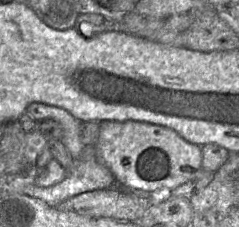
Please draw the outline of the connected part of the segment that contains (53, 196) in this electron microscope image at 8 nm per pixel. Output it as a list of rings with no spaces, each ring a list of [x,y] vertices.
[[[85,145],[78,159],[73,159],[72,166],[60,183],[49,187],[29,185],[23,193],[57,207],[71,197],[88,191],[114,187],[115,183],[112,172],[98,161],[95,147]]]

